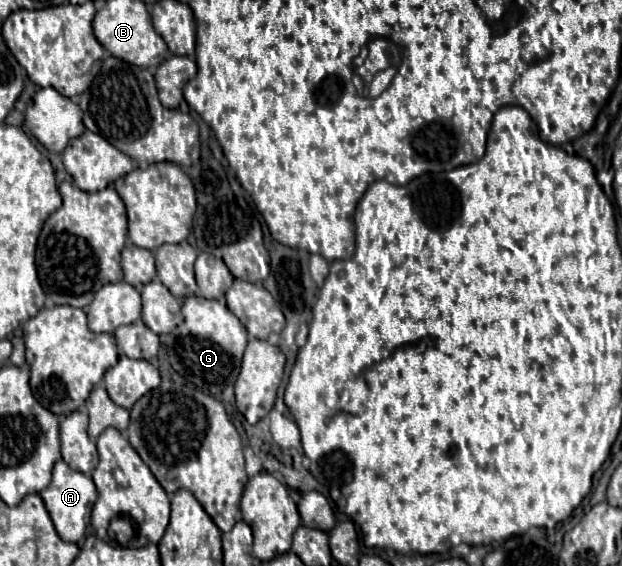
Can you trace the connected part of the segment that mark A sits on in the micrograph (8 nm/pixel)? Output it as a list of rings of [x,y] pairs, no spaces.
[[[57,461],[57,465],[53,467],[53,479],[51,479],[49,487],[45,491],[41,491],[41,499],[49,511],[49,517],[55,525],[57,535],[63,541],[77,543],[85,535],[85,529],[91,521],[91,509],[93,509],[93,503],[97,501],[97,489],[89,475],[69,469],[69,465],[65,465],[65,461]]]

